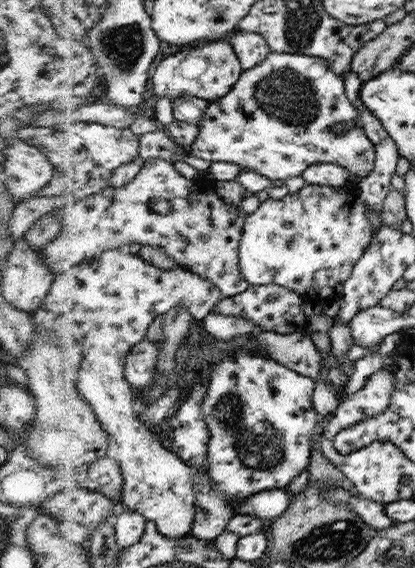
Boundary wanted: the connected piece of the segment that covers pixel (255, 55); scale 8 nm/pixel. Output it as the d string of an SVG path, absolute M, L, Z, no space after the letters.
M237 32L229 41L234 45L245 70L262 64L272 53L266 36L258 32Z

